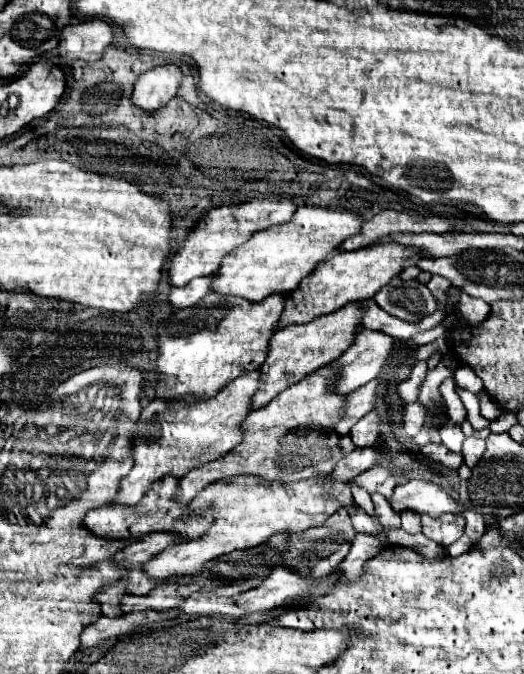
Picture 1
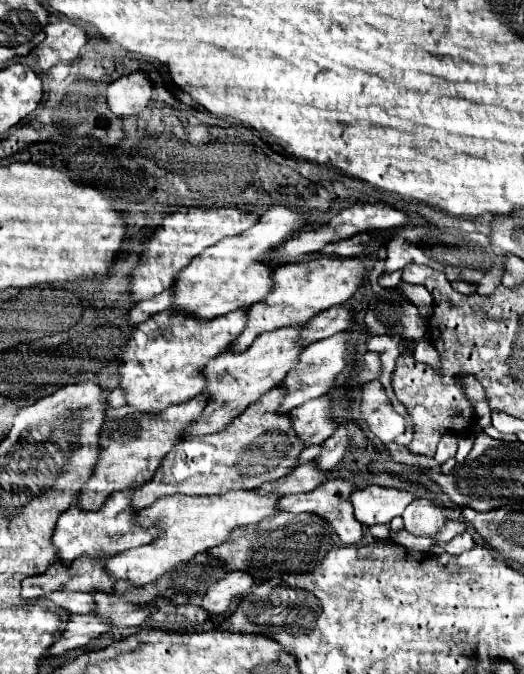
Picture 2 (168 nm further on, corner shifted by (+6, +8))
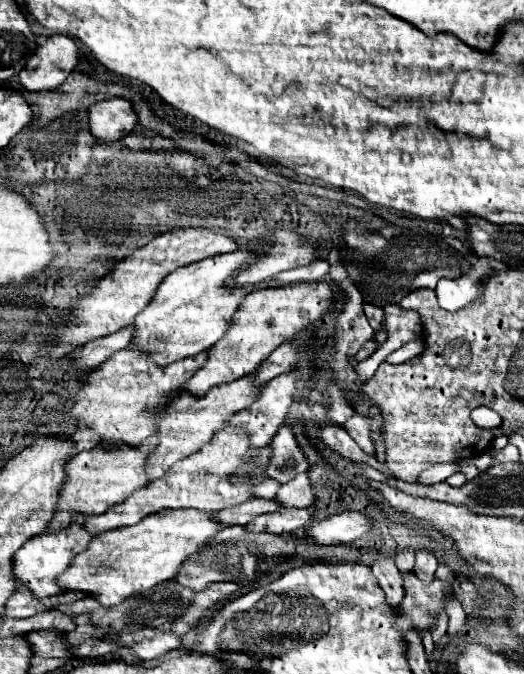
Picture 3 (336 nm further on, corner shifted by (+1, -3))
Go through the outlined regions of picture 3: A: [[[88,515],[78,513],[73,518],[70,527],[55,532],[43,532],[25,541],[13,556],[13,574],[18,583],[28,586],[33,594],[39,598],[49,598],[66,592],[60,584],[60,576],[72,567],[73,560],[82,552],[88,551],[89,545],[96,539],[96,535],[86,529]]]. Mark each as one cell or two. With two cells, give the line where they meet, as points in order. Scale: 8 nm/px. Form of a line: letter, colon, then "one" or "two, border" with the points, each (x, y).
A: one

